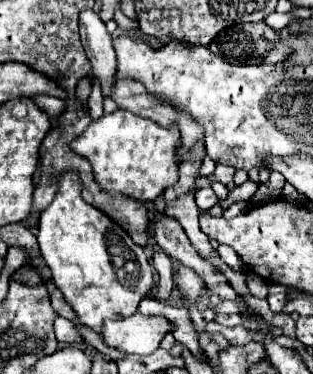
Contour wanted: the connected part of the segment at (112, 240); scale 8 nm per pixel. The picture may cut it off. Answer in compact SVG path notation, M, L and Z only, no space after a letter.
M74 173L62 175L56 199L40 215L36 237L38 237L40 253L44 255L54 275L54 283L62 291L66 303L74 309L78 323L84 327L90 327L96 333L102 333L106 319L130 317L138 311L140 301L146 299L154 287L154 269L148 263L148 257L144 255L144 251L130 239L130 235L120 225L116 225L102 211L84 203L84 199L80 197L80 189L82 185Z

